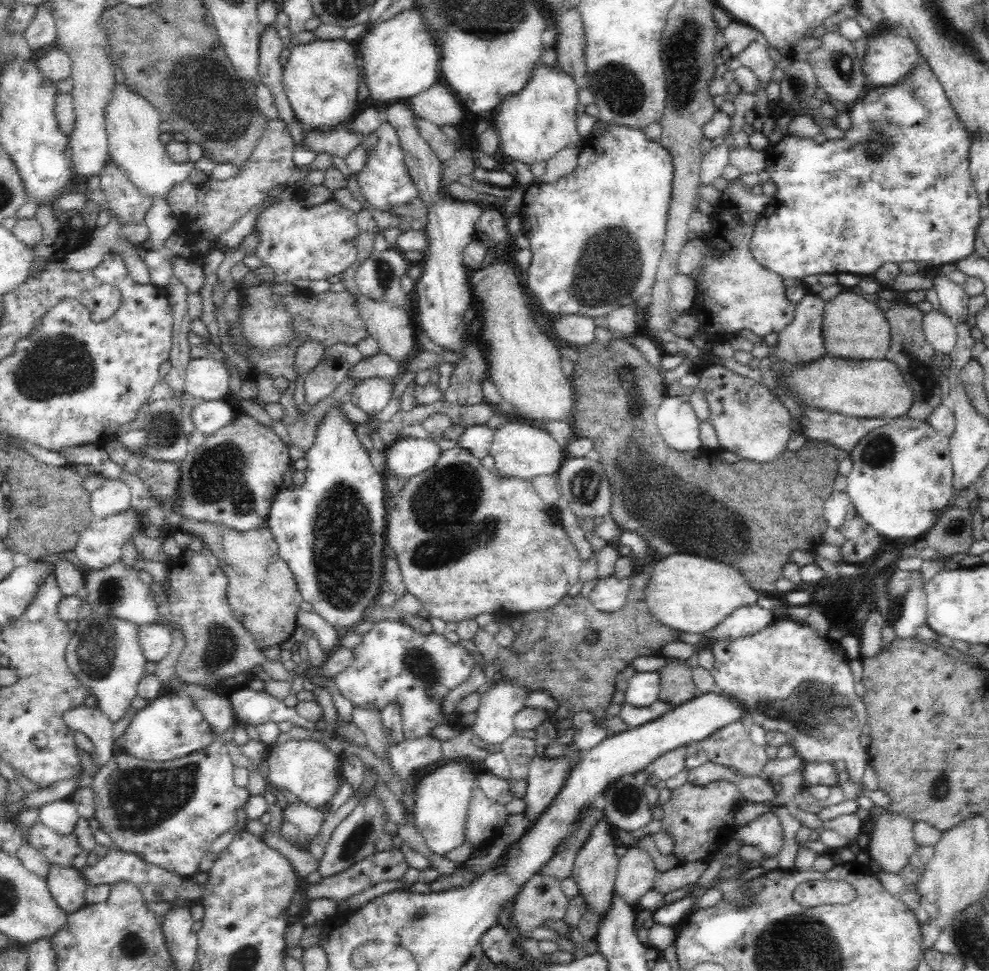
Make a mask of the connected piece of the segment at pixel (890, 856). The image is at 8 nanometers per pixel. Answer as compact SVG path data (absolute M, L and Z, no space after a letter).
M885 810L876 815L870 843L869 858L872 858L884 872L900 872L916 850L914 840L914 821L897 812Z

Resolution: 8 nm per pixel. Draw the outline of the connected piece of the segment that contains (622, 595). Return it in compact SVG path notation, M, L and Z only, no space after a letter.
M632 572L628 578L622 580L616 578L615 574L599 579L588 595L589 601L601 613L615 613L625 606L634 576L636 575Z

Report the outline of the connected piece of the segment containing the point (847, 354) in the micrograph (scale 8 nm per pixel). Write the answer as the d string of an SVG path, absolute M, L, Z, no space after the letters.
M854 291L838 293L825 302L822 338L826 354L854 360L882 360L891 345L891 326L885 312Z

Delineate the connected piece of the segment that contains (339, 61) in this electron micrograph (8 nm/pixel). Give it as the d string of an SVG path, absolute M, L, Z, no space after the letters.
M320 39L310 43L294 44L290 57L283 70L282 85L285 89L289 104L298 123L312 126L313 130L337 129L337 126L351 119L354 110L359 108L357 101L360 82L358 73L358 54L350 41Z

